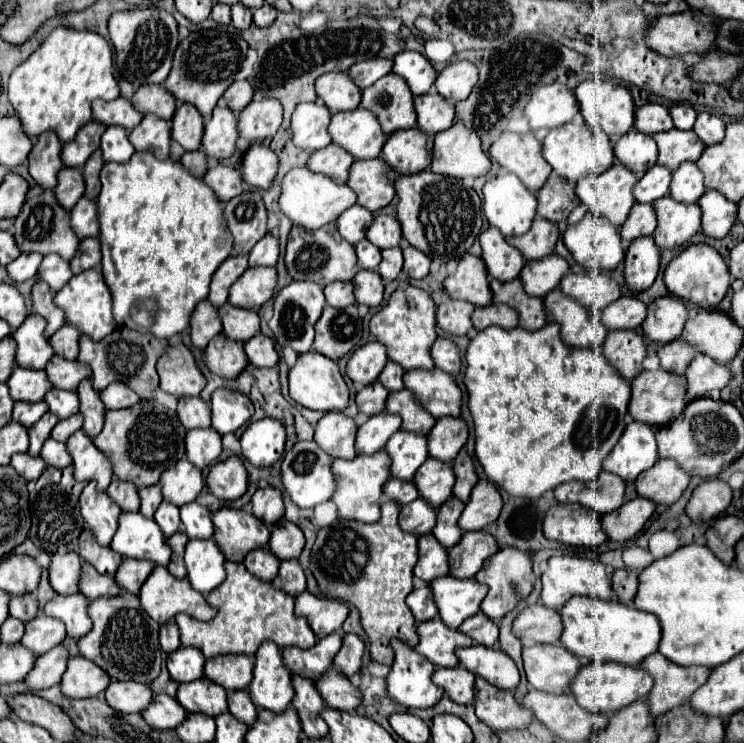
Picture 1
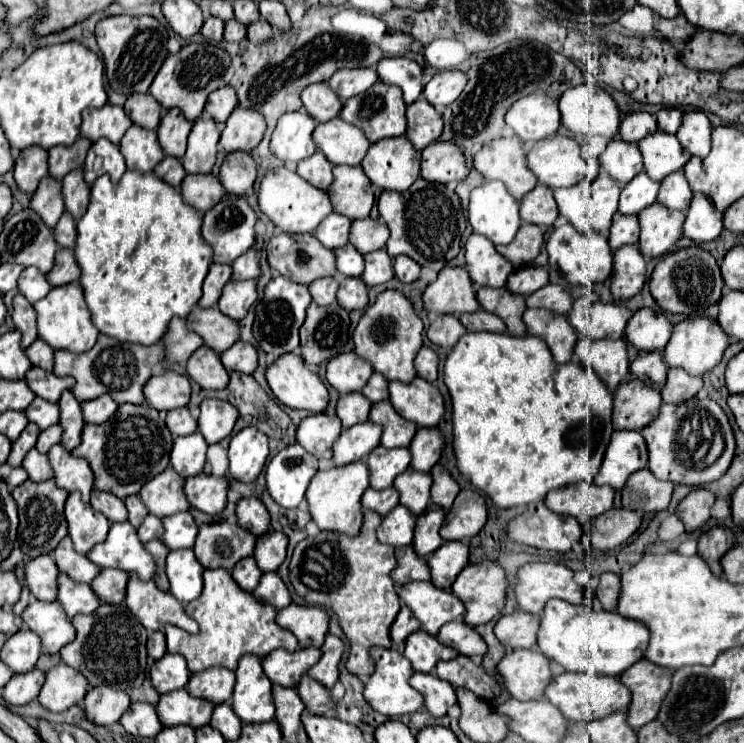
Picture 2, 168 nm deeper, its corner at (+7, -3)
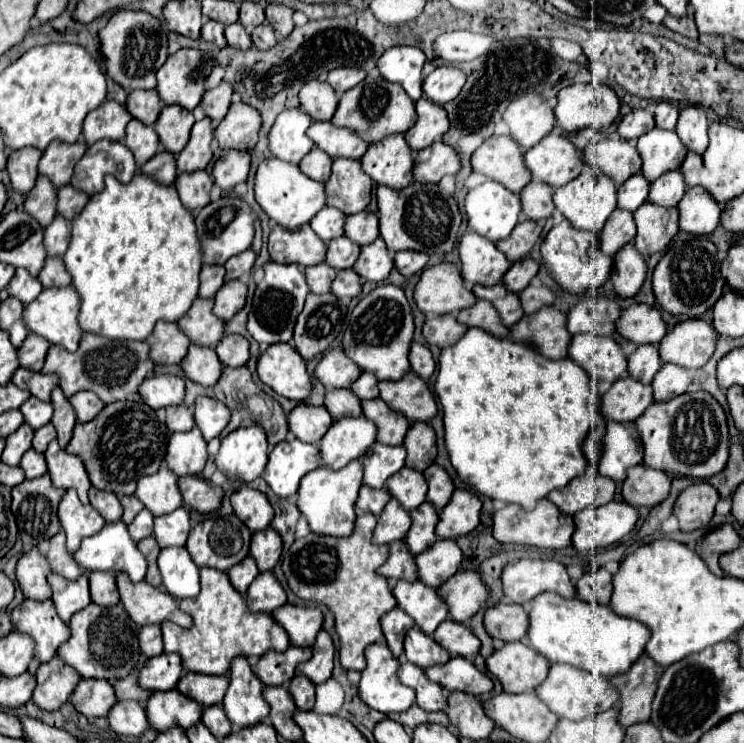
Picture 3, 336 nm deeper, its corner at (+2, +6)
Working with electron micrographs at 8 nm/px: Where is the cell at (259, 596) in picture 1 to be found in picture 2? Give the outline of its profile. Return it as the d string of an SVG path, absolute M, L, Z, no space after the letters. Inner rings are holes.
M205 570L203 572L203 592L197 600L187 604L187 614L199 624L197 634L189 634L179 630L177 626L165 626L167 638L167 652L181 654L187 660L187 668L191 674L203 672L207 668L229 668L235 670L237 662L245 654L253 656L267 656L275 648L297 650L297 638L283 630L275 622L277 610L267 604L259 604L253 594L241 590L227 570Z

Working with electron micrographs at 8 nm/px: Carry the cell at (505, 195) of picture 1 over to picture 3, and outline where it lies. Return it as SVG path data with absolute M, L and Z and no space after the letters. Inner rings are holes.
M484 181L466 195L468 227L490 241L506 239L522 213L520 197L498 181Z

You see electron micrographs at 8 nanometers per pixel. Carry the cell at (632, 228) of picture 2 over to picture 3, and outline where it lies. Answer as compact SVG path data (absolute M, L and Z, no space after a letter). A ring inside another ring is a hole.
M626 209L612 211L612 217L606 221L602 233L600 233L600 249L602 253L616 255L616 251L630 243L636 237L636 223L634 215Z

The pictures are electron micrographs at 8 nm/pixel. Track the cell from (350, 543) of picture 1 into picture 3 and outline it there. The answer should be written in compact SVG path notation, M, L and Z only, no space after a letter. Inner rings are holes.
M360 511L356 519L356 529L350 537L338 539L330 535L308 533L296 539L284 557L282 571L288 579L290 589L312 601L322 601L336 619L336 631L340 635L340 663L344 669L366 667L364 649L370 643L384 641L380 617L396 607L396 597L388 585L388 579L378 575L378 567L388 559L388 545L372 543L372 531L376 527L376 517L372 513Z

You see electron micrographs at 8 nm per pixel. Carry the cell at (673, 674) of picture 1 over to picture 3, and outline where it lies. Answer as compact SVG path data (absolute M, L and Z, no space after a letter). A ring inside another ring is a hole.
M642 653L630 671L612 677L612 683L620 689L620 725L630 727L650 719L650 705L662 673L664 667Z

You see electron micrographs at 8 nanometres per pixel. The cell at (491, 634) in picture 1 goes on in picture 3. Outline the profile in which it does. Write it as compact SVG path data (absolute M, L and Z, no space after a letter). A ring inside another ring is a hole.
M446 619L436 631L434 639L450 651L452 657L474 657L480 651L480 639L470 631L468 625Z

